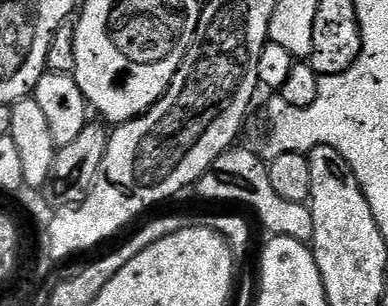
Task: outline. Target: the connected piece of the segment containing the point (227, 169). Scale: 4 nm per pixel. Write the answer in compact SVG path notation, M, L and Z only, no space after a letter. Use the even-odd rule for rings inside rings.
M230 149L224 151L213 162L213 166L197 180L195 191L205 199L226 199L229 203L242 203L250 207L261 218L263 226L269 230L270 236L282 235L291 237L300 243L312 244L315 233L315 221L308 203L287 201L279 197L275 189L271 189L271 177L266 160L253 151L237 151Z

